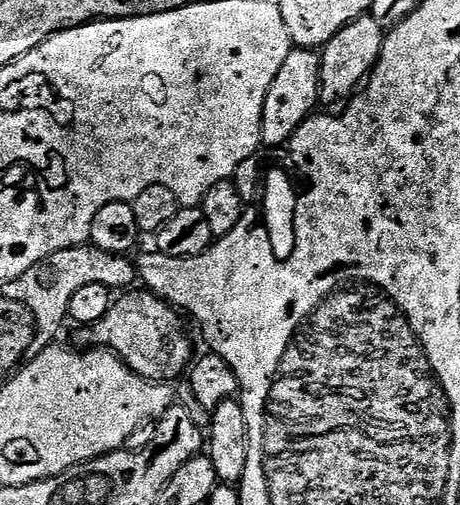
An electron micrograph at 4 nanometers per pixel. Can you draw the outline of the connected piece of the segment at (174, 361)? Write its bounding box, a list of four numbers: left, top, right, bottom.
[83,289,193,384]

